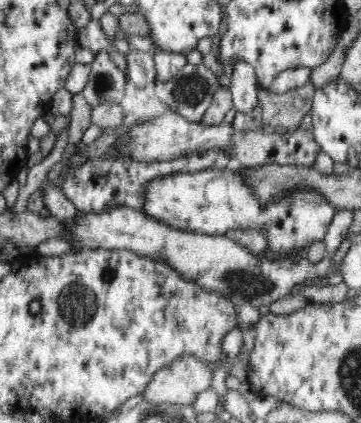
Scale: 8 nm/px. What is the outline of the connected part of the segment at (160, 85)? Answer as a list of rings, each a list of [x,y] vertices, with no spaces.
[[[187,63],[167,82],[155,82],[157,99],[190,123],[202,122],[204,113],[212,105],[216,89],[223,87],[215,74],[215,68],[204,63]]]

